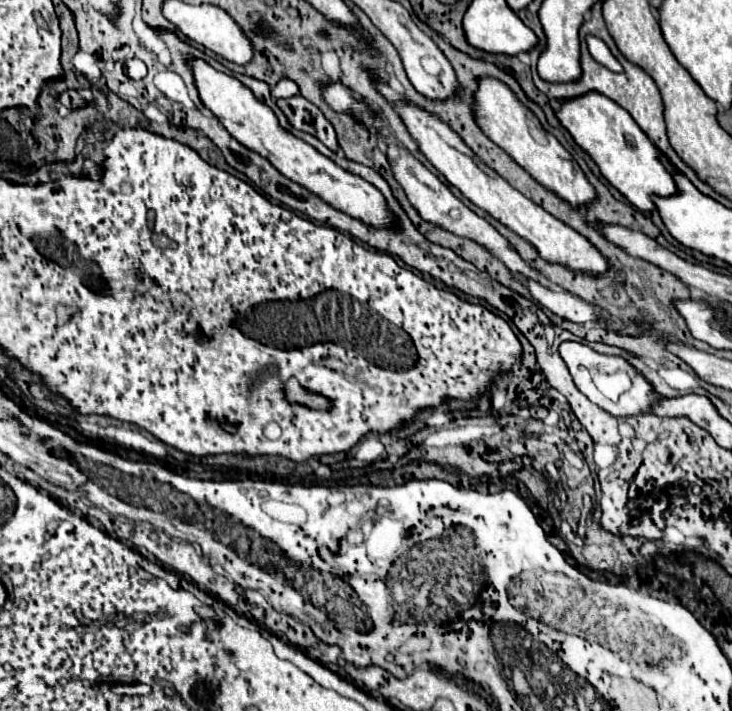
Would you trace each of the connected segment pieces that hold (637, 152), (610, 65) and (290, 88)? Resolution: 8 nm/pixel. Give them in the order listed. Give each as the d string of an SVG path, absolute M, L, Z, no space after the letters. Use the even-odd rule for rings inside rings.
M589 91L575 99L559 99L559 109L555 111L559 123L571 133L573 141L597 163L601 175L621 191L633 207L647 213L653 211L653 195L669 197L675 193L675 181L671 177L671 165L663 157L663 153L653 145L653 141L639 129L633 117L619 107L609 97ZM629 135L631 145L625 143Z
M587 35L587 37L585 37L585 43L587 43L587 47L589 47L591 57L593 57L597 63L601 63L603 67L607 67L607 69L613 71L613 73L621 73L621 71L623 71L621 63L615 59L615 55L609 51L609 47L607 47L599 37Z
M281 79L273 89L271 89L271 95L275 99L289 99L289 97L295 97L299 95L299 87L295 81L291 79Z

